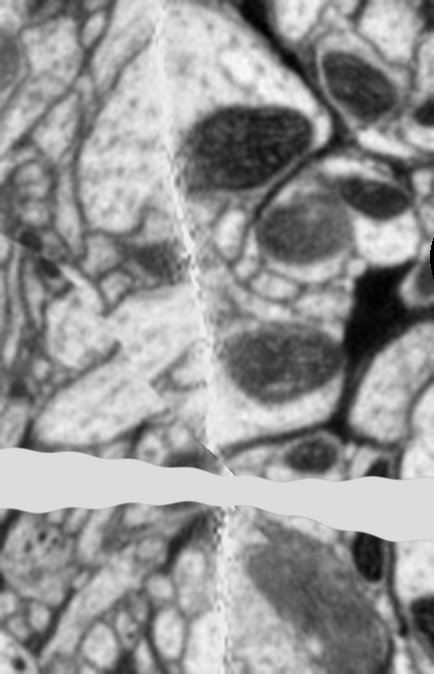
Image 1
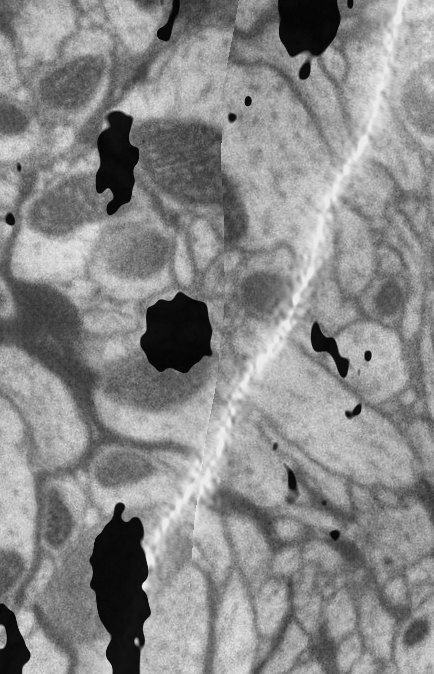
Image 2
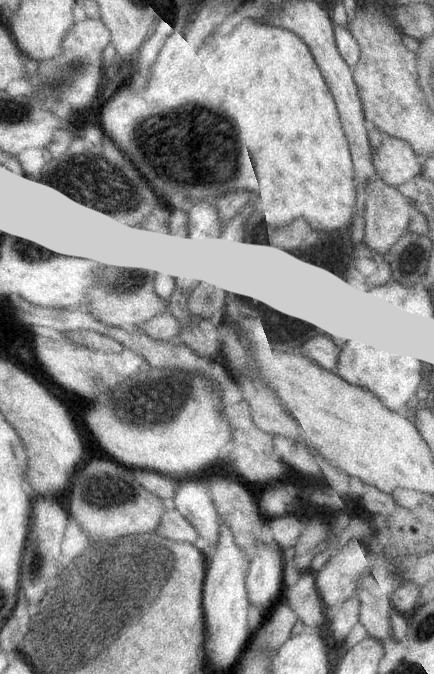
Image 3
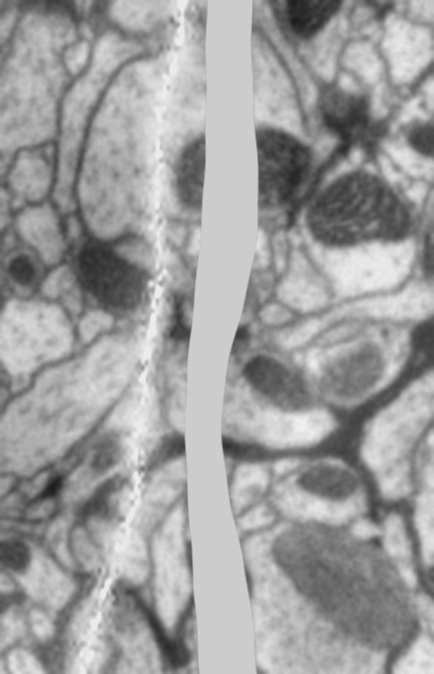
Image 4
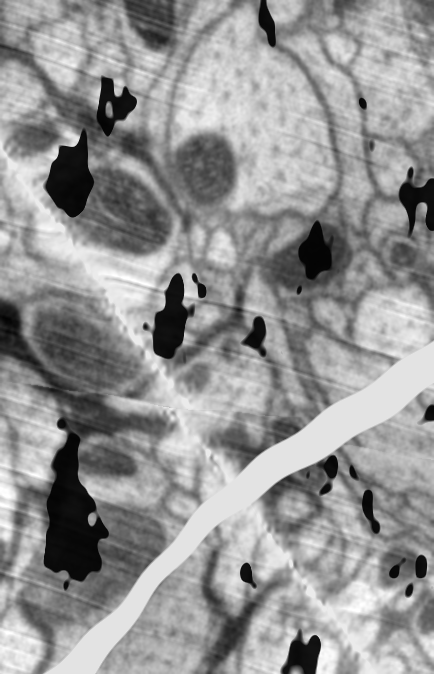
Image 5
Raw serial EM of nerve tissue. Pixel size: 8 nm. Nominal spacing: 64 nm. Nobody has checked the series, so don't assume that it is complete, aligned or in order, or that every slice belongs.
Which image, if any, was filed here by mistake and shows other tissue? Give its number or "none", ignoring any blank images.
none

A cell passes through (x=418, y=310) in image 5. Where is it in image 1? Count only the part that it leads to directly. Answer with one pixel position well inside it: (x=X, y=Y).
(x=82, y=327)

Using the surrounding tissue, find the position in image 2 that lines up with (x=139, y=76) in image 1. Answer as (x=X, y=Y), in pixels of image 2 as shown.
(x=292, y=121)

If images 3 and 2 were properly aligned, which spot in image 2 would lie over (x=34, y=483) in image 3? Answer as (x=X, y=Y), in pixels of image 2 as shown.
(x=49, y=469)

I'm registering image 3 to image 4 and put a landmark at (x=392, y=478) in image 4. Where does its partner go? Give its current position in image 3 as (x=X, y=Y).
(x=54, y=473)

